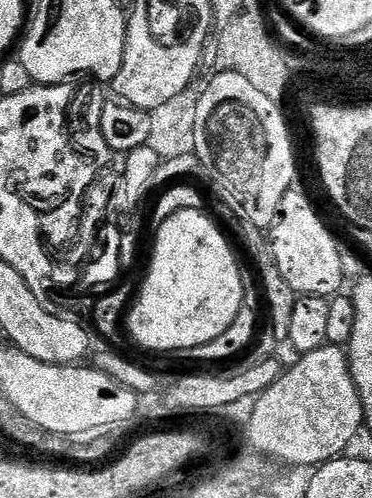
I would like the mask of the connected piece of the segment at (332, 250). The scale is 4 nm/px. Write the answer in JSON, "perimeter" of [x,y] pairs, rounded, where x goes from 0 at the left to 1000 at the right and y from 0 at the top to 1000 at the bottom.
{"perimeter":[[[782,382],[763,390],[747,438],[720,462],[720,494],[763,566],[774,566],[793,590],[895,598],[922,584],[919,506],[895,470],[876,460],[874,446],[855,436],[841,406],[801,384]]]}

